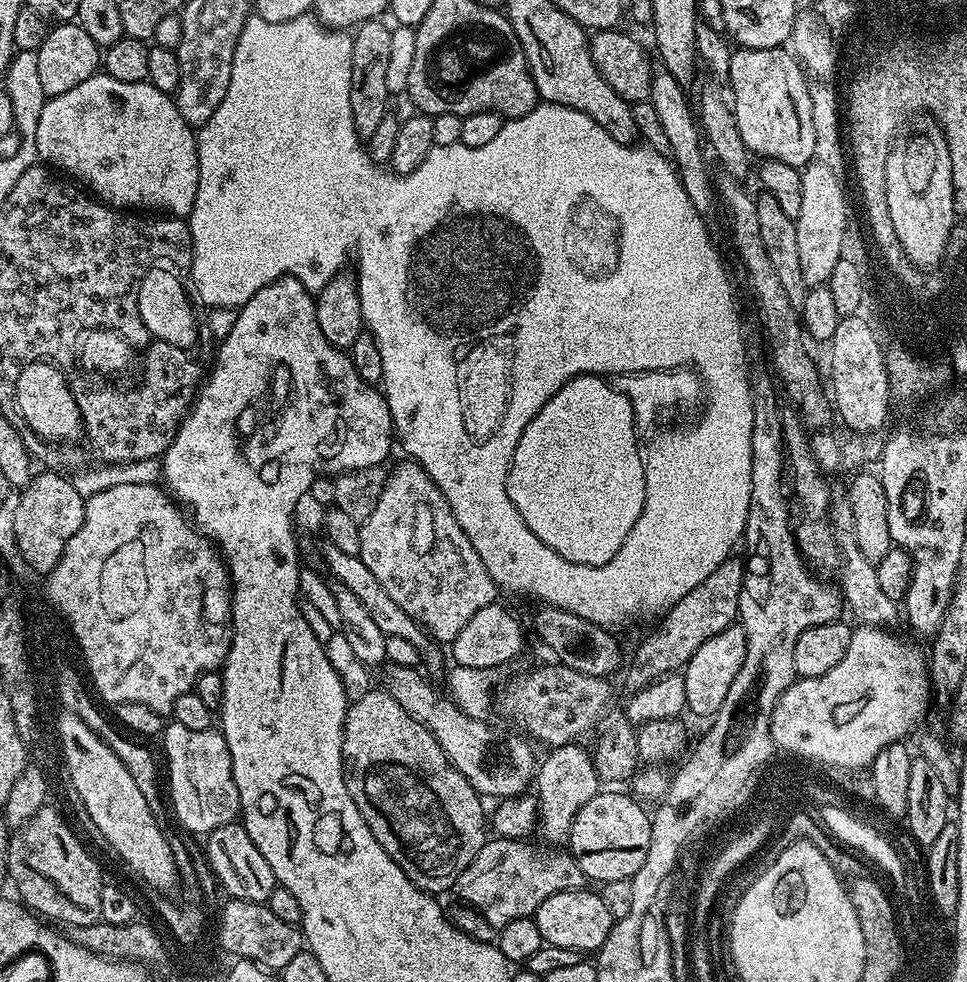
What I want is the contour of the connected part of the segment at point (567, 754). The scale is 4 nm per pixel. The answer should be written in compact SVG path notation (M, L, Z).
M573 742L551 749L547 753L549 756L539 761L534 773L534 795L538 801L538 832L541 832L552 846L560 846L567 841L568 831L572 829L578 810L582 810L582 806L590 802L590 798L594 798L602 791L602 781L600 775L596 773L591 751L587 747L579 748L578 745L579 743Z

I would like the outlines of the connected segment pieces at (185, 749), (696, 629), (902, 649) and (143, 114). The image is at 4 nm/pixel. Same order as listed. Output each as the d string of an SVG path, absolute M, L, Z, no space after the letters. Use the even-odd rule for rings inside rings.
M168 726L162 733L163 740L172 808L181 829L194 836L206 836L218 826L233 823L240 816L240 799L223 732L186 732L179 727Z
M729 558L698 586L694 586L677 604L663 613L660 625L641 642L632 656L632 665L623 673L625 693L631 694L650 686L658 678L671 672L680 672L694 658L698 646L714 638L726 626L737 623L740 615L740 595L744 585L743 559Z
M860 626L850 638L846 658L827 674L818 678L801 678L796 688L788 691L780 702L780 712L774 713L772 742L777 749L804 752L804 756L831 761L832 764L867 763L878 758L886 746L903 741L904 735L924 716L930 696L930 668L916 648L903 644L884 626Z
M97 74L86 78L86 82L78 82L78 86L74 86L74 90L66 90L66 94L58 94L45 99L42 106L42 114L38 118L36 154L45 165L51 166L53 169L61 168L61 170L56 169L61 173L69 172L69 174L64 174L71 177L73 181L83 185L89 193L94 194L95 199L117 210L148 210L144 208L153 208L156 211L153 213L156 214L171 214L176 218L187 218L192 215L194 198L198 194L198 150L196 149L196 138L197 133L179 112L179 106L169 93L158 90L154 85L148 83L147 80L142 82L118 82L118 78L110 78L107 74Z

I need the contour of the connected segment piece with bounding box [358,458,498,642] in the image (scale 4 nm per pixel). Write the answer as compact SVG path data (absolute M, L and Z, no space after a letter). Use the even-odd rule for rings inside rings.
M404 458L393 472L387 473L378 506L374 506L370 518L359 525L358 532L360 560L366 562L374 578L382 582L390 598L394 598L394 602L398 602L398 606L402 606L402 610L406 610L406 614L410 614L410 618L414 618L437 642L453 640L458 630L462 630L462 626L466 626L482 606L490 606L497 599L498 589L486 570L485 557L474 550L470 538L466 538L462 526L458 526L442 490L438 490L430 474L426 474L426 470L411 458Z

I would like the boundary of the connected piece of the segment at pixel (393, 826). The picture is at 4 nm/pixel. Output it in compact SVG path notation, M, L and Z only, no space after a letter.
M383 690L368 692L351 701L348 718L344 722L344 781L350 790L350 798L358 806L366 826L378 838L382 850L402 866L406 878L416 888L433 894L447 893L454 886L458 874L474 862L474 854L482 850L486 839L486 808L480 793L453 766L450 758L438 746L434 734L422 726L402 706Z

